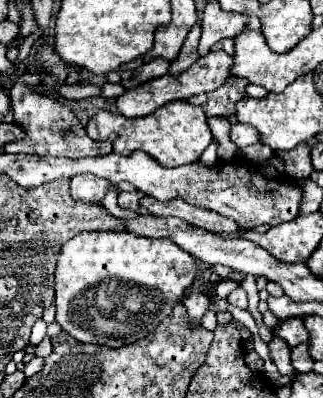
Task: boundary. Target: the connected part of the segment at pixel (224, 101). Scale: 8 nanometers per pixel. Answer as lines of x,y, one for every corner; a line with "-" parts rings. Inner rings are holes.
231,76
231,80
227,80
227,84
223,84
223,88
217,88
215,92
191,96
189,102
203,106
207,116
229,118
229,116
235,114
235,104
245,96
247,84
249,84
247,80

